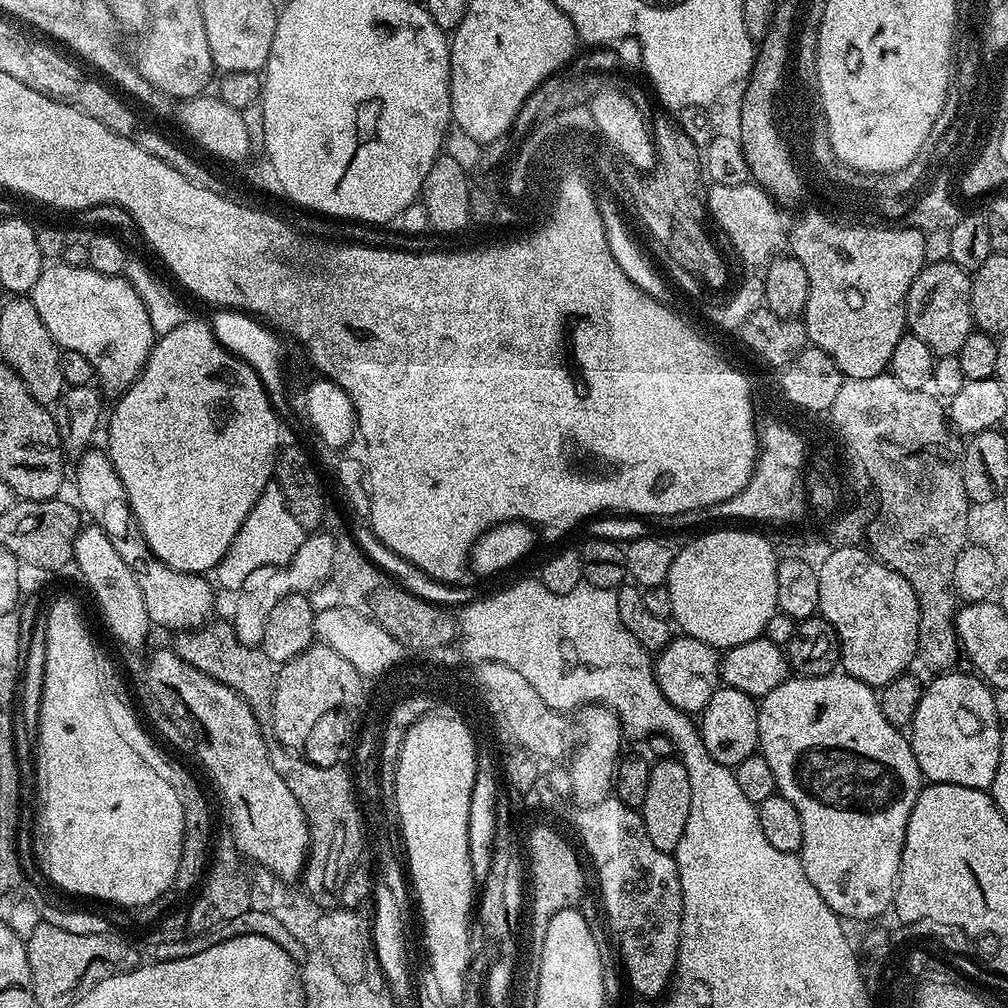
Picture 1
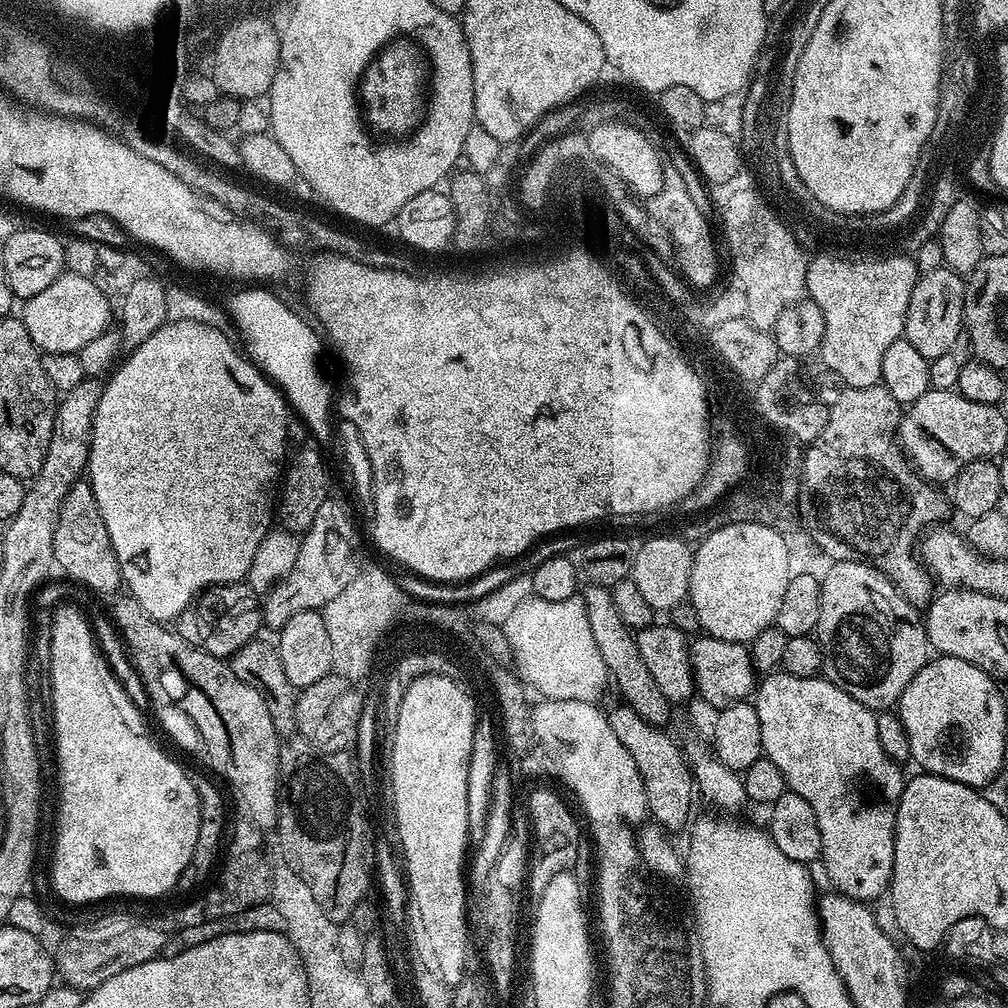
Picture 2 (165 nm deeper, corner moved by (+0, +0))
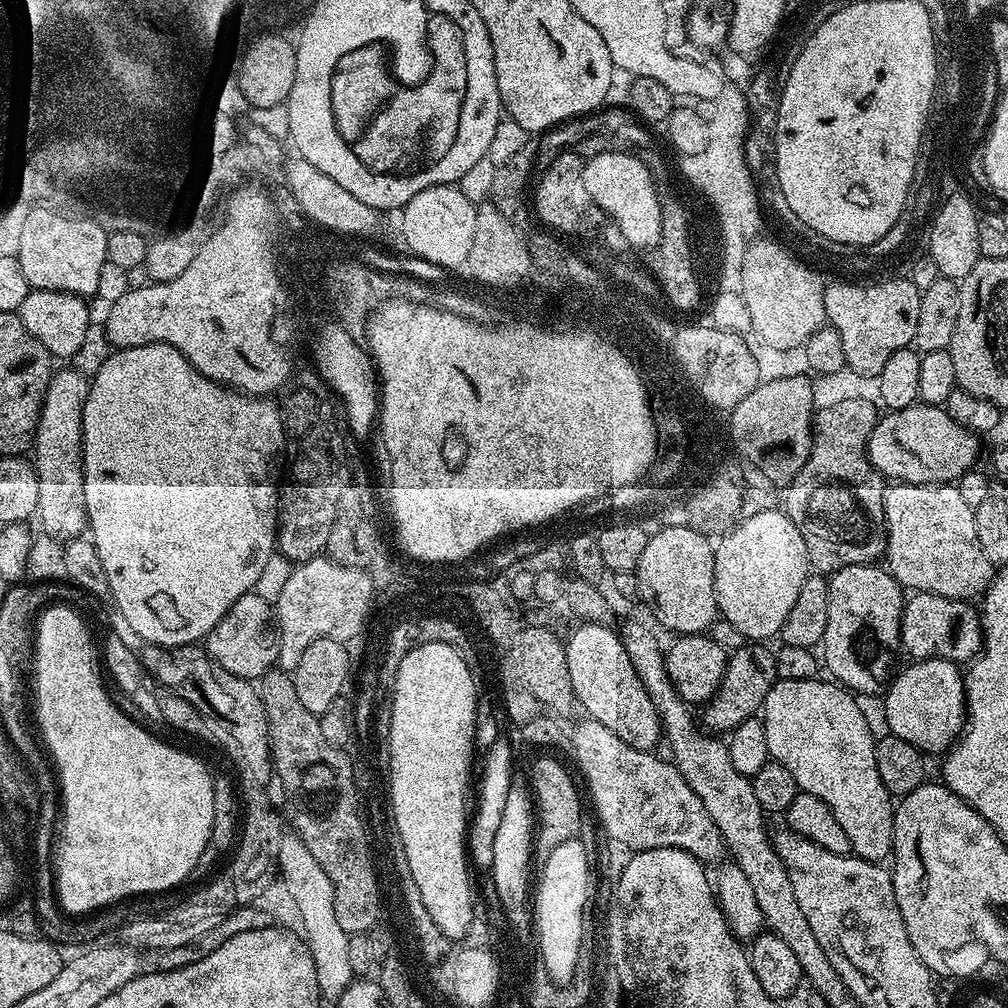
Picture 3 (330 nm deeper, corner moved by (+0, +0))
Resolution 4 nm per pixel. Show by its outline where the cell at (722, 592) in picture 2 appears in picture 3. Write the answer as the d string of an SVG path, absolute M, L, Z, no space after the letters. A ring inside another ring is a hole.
M760 510L720 536L715 549L714 586L719 615L749 641L773 639L794 607L802 582L810 575L806 542L802 542L797 527L780 510Z

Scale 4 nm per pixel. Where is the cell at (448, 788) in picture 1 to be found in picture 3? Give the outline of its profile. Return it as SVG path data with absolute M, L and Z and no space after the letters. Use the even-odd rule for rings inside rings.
M426 642L412 648L404 658L401 665L398 666L396 685L392 691L392 712L391 724L388 725L389 736L386 739L386 747L389 754L390 795L394 815L400 816L400 833L402 842L408 847L408 861L410 868L416 872L416 884L419 893L424 895L424 904L428 912L448 932L448 936L454 936L457 940L463 941L465 935L473 931L474 921L478 916L478 908L472 905L472 896L474 900L474 880L468 877L470 873L470 861L468 858L468 849L466 847L466 833L468 830L468 820L466 812L464 816L464 799L468 796L468 771L472 768L472 752L474 753L473 735L475 732L475 712L477 696L472 692L472 680L469 679L469 673L464 672L464 664L459 664L455 654L450 654L450 649L441 647L438 642Z

